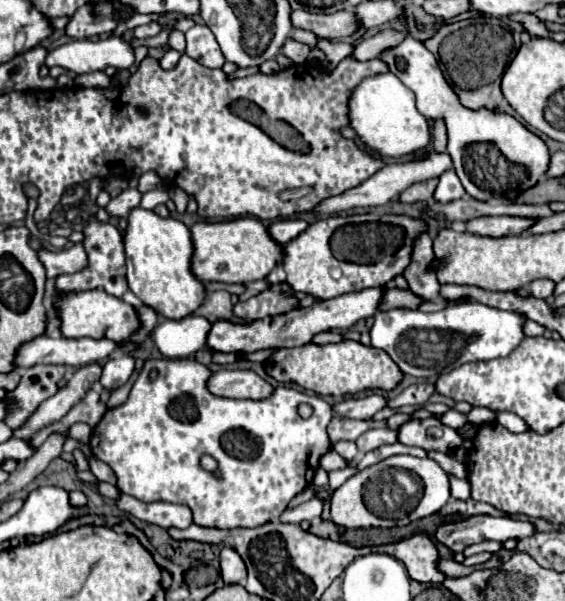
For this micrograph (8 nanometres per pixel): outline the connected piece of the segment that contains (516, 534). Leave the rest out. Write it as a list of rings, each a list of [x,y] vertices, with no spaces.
[[[474,515],[458,523],[444,523],[436,531],[436,539],[448,545],[454,553],[462,553],[466,547],[480,541],[506,541],[506,539],[524,539],[536,533],[536,527],[530,521],[520,521],[516,517],[490,517]]]

